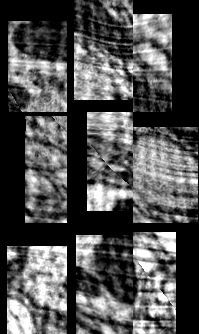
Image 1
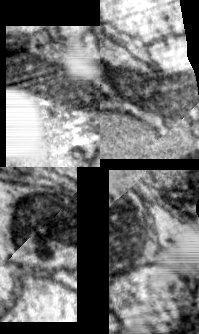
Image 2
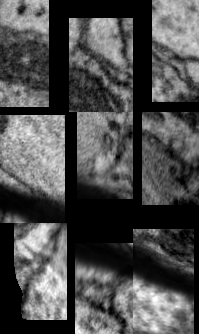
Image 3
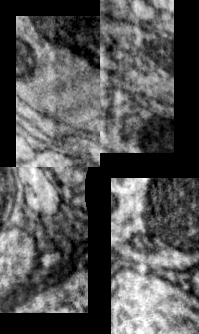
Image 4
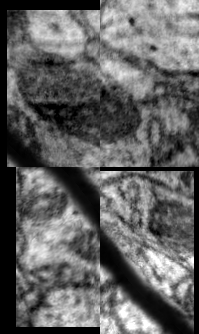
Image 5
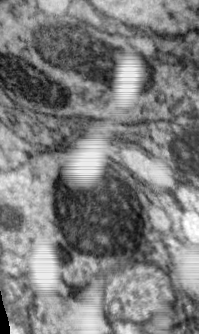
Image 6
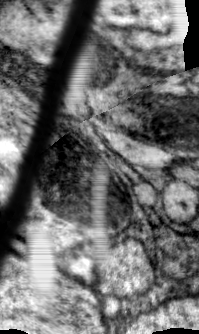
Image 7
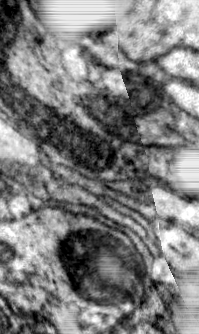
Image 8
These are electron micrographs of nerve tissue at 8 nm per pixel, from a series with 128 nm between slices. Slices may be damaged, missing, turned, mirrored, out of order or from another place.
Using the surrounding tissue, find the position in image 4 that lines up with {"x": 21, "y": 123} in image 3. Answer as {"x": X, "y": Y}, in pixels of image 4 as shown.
{"x": 43, "y": 61}

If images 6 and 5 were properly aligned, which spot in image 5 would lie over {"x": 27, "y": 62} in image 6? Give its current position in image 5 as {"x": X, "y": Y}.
{"x": 26, "y": 122}

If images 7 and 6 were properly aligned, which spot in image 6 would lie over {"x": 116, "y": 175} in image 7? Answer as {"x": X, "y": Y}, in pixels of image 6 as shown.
{"x": 135, "y": 199}

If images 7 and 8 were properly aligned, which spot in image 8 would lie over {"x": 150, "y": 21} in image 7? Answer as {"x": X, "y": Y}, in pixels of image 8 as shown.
{"x": 192, "y": 43}

